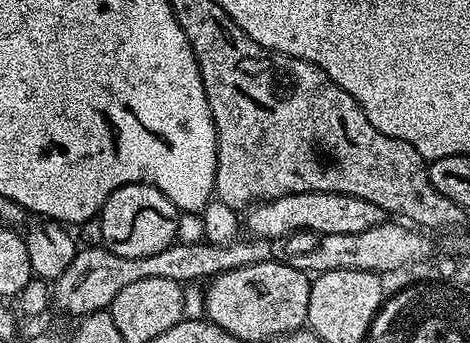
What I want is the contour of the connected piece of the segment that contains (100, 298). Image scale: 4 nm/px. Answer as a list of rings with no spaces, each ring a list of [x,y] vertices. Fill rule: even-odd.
[[[258,237],[243,238],[230,241],[228,244],[210,244],[206,241],[200,243],[181,243],[175,242],[165,248],[159,254],[152,254],[148,258],[120,258],[120,254],[112,254],[104,246],[86,246],[83,247],[72,258],[71,265],[68,270],[64,270],[64,274],[60,274],[58,280],[52,284],[52,300],[62,312],[67,312],[73,318],[81,318],[92,314],[93,312],[101,312],[109,309],[112,298],[116,298],[116,294],[120,294],[120,290],[124,290],[124,286],[132,286],[132,282],[140,282],[140,278],[169,278],[181,284],[201,281],[213,278],[221,272],[228,269],[238,269],[244,266],[252,265],[257,267],[260,262],[270,260],[283,261],[288,255],[287,237],[280,239],[260,239]]]

